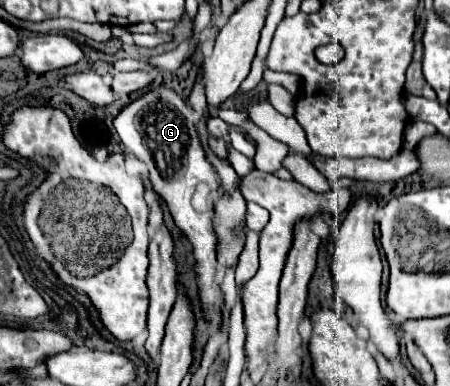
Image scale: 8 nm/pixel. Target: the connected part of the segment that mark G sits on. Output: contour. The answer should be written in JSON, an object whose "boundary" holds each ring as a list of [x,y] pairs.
{"boundary":[[[161,85],[153,91],[143,93],[135,101],[131,101],[127,107],[123,107],[121,113],[113,119],[113,125],[125,149],[147,163],[149,179],[155,193],[165,201],[169,213],[173,215],[175,225],[183,231],[183,235],[193,245],[199,301],[201,301],[205,321],[209,325],[223,325],[225,317],[221,315],[221,309],[219,309],[223,303],[223,291],[221,291],[221,277],[217,273],[219,241],[217,241],[217,233],[213,233],[215,213],[213,209],[197,211],[193,207],[193,195],[199,183],[207,183],[211,187],[211,195],[215,195],[219,189],[217,171],[213,163],[207,159],[207,151],[199,139],[197,123],[201,119],[203,117],[189,105],[189,101],[179,97],[173,89]]]}

